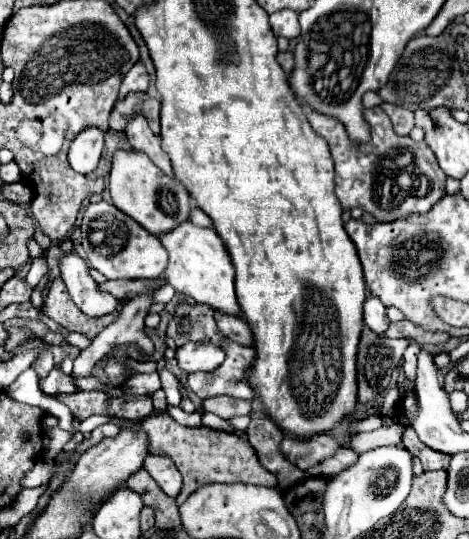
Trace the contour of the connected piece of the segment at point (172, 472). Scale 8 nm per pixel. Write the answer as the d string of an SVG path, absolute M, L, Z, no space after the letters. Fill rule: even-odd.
M148 454L146 460L144 460L144 468L148 470L148 474L158 482L158 486L160 486L168 496L176 496L176 494L180 492L182 476L180 476L176 464L174 464L168 456Z

